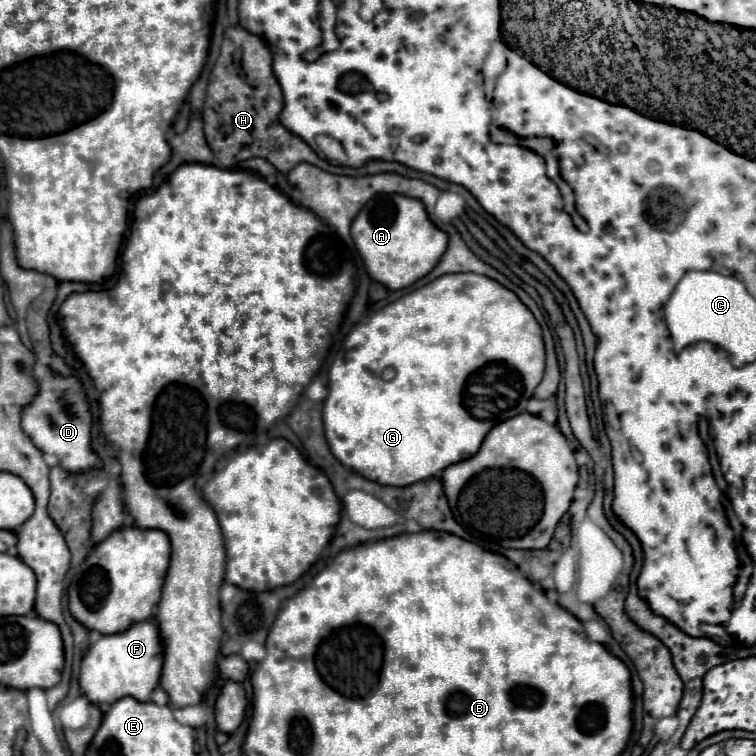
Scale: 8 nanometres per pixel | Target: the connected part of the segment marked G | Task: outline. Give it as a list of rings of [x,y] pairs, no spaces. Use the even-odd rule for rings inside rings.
[[[479,273],[441,275],[435,281],[423,285],[421,289],[415,289],[415,291],[407,293],[405,297],[393,301],[391,305],[383,307],[381,311],[371,315],[371,319],[367,323],[355,325],[353,331],[345,337],[341,359],[335,361],[333,369],[329,371],[329,385],[327,385],[329,395],[323,405],[325,437],[329,441],[333,455],[343,465],[357,471],[359,475],[363,475],[371,481],[377,481],[381,485],[391,485],[391,487],[413,485],[417,481],[435,477],[447,465],[453,465],[453,463],[465,461],[467,457],[473,457],[479,451],[483,437],[489,433],[489,429],[493,429],[495,425],[499,425],[519,413],[525,413],[527,401],[533,397],[535,387],[543,379],[543,371],[545,371],[545,343],[543,343],[541,325],[537,323],[533,313],[523,305],[523,301],[513,291],[509,291],[495,279],[479,275]],[[387,367],[391,367],[395,371],[393,379],[383,379],[383,373]]]

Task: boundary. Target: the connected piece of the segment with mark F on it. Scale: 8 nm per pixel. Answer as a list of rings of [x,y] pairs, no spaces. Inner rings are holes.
[[[153,619],[133,623],[129,629],[121,633],[101,635],[97,643],[93,643],[83,661],[81,661],[81,677],[79,685],[91,703],[113,703],[121,697],[135,697],[137,701],[149,701],[151,691],[159,683],[159,673],[163,667],[163,639],[159,637],[159,627]]]

